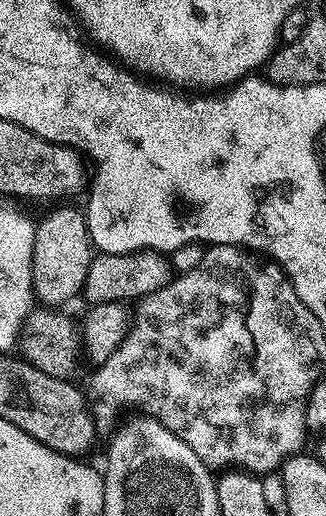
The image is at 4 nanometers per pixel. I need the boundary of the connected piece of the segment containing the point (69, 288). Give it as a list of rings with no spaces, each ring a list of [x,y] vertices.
[[[71,207],[53,210],[40,224],[36,224],[32,234],[31,285],[36,300],[47,307],[61,307],[61,304],[77,297],[82,292],[92,256],[86,216]]]

